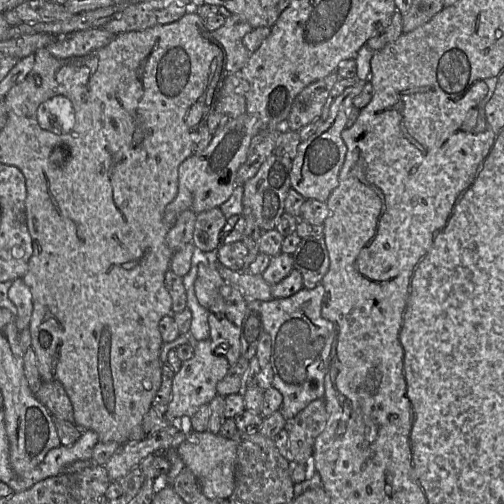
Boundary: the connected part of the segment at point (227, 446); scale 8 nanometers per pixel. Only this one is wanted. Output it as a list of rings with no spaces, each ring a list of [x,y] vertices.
[[[190,431],[187,438],[176,448],[178,455],[197,478],[202,493],[211,500],[226,499],[234,491],[237,444],[219,433]]]

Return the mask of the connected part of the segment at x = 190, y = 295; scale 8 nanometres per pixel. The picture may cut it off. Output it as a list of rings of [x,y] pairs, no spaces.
[[[200,254],[193,255],[191,268],[189,272],[182,277],[186,292],[186,307],[191,311],[192,315],[189,333],[196,341],[206,340],[210,337],[208,323],[209,312],[199,304],[194,291],[194,282],[198,271],[197,266],[201,261]]]

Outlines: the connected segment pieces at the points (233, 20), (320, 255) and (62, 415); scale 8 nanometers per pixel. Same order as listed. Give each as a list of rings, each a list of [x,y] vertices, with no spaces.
[[[231,14],[223,26],[211,32],[225,52],[227,73],[238,72],[248,63],[251,53],[244,46],[243,37],[252,30],[242,16]]]
[[[323,235],[303,238],[291,256],[293,269],[300,272],[304,288],[313,289],[321,283],[329,269],[329,254]]]
[[[42,382],[34,396],[54,418],[74,423],[72,403],[60,382]]]

